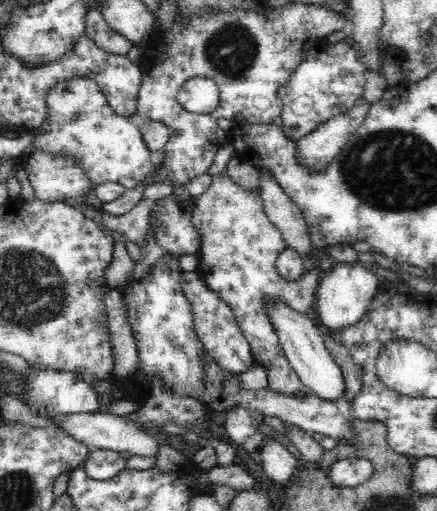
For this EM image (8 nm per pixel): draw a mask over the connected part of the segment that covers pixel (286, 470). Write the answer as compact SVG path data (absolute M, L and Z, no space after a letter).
M273 437L263 438L259 451L264 474L279 486L286 486L302 465L282 442Z

